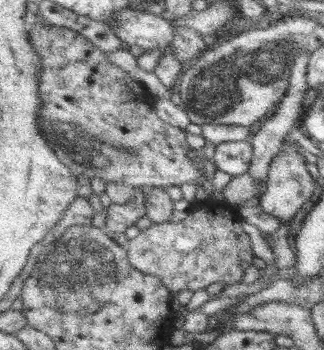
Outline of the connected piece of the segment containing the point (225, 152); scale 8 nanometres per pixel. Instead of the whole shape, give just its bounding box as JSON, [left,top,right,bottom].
[214,140,255,176]

